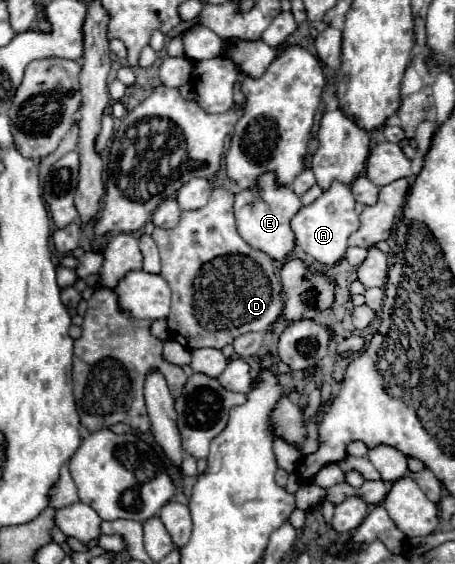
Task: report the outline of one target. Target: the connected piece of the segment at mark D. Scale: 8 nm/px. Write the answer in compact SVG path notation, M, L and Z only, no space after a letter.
M216 187L204 209L182 211L182 219L176 229L156 227L152 233L162 259L160 275L172 289L168 329L172 337L190 351L202 347L222 349L238 335L244 335L248 331L266 331L282 313L282 281L278 277L274 259L258 249L252 249L238 235L232 213L232 199L234 195L230 191Z

